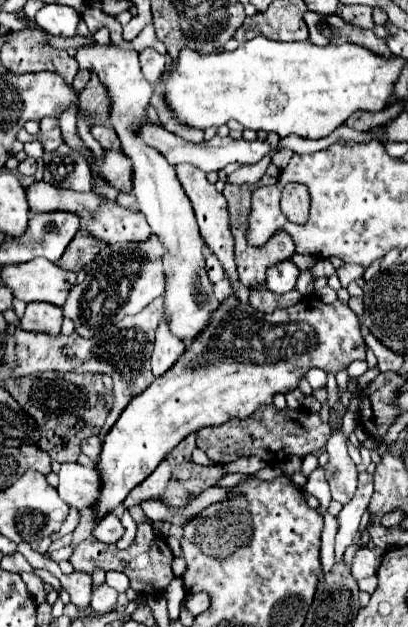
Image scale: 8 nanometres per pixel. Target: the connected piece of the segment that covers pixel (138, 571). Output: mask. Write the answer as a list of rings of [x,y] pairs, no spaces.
[[[140,523],[138,525],[138,535],[128,549],[120,551],[112,543],[102,543],[94,537],[88,537],[82,543],[76,545],[76,549],[70,557],[70,563],[74,565],[76,571],[86,571],[86,573],[92,573],[96,567],[102,567],[104,571],[122,571],[122,573],[128,575],[134,591],[138,591],[142,595],[152,595],[152,593],[160,593],[174,579],[172,569],[170,569],[172,559],[174,559],[174,555],[170,551],[168,543],[156,537],[150,523]]]

